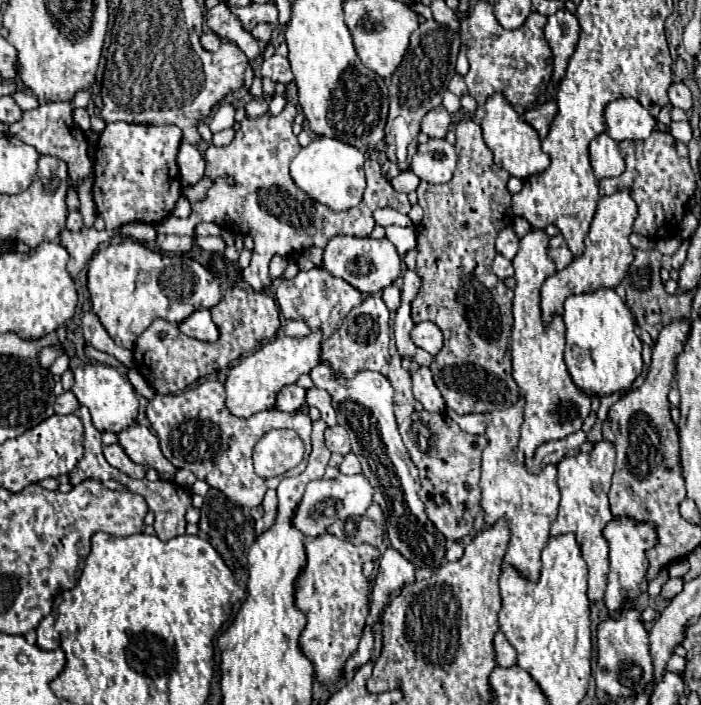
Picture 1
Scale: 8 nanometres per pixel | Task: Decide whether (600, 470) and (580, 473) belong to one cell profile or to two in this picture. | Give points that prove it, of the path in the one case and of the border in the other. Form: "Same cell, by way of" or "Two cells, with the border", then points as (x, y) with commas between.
Same cell, by way of (590, 472)

